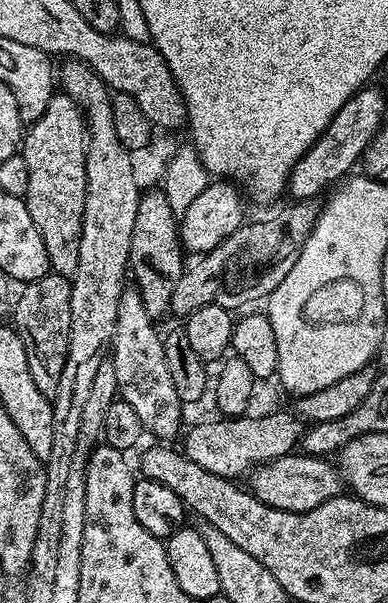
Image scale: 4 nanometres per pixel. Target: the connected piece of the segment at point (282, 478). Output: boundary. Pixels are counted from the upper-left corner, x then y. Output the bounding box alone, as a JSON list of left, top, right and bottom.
[248,452,344,514]

